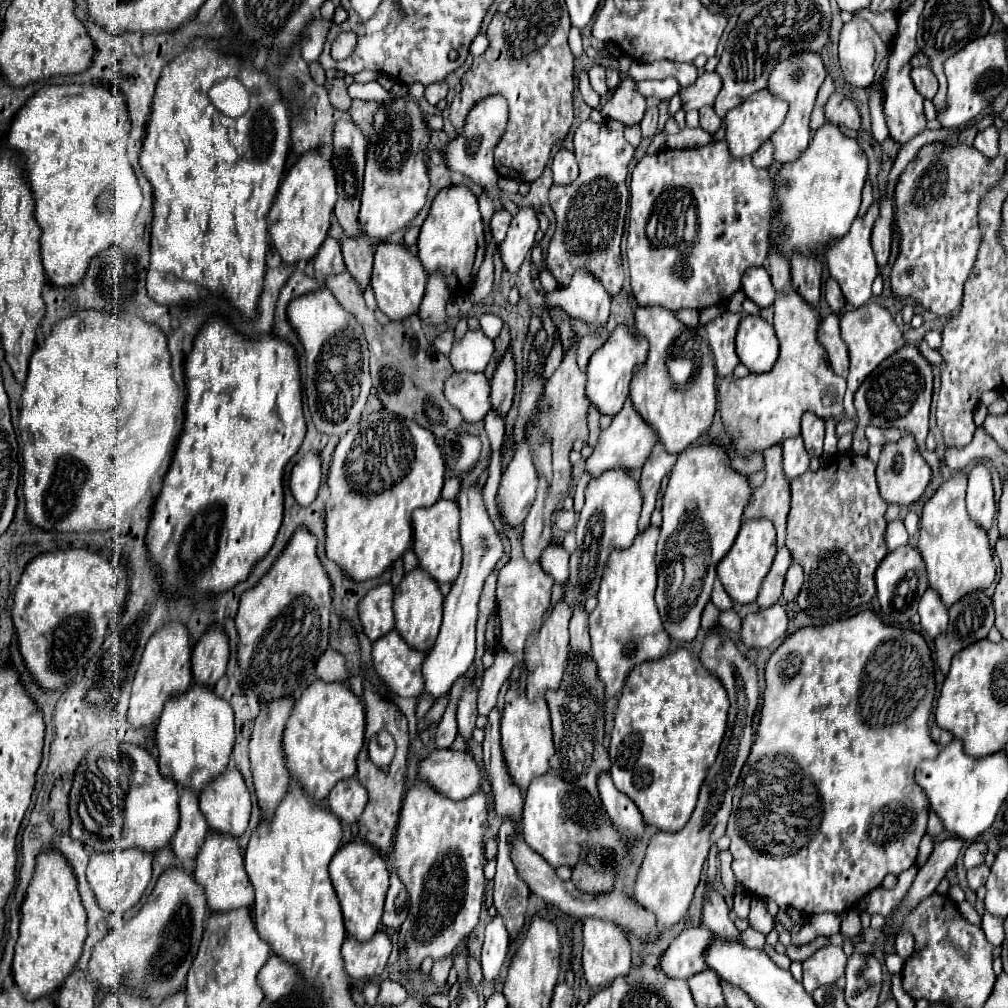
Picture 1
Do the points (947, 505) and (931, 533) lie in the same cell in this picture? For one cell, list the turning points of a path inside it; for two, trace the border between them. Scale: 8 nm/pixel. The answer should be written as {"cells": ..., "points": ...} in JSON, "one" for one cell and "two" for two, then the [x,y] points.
{"cells":"one","points":[[940,519]]}

